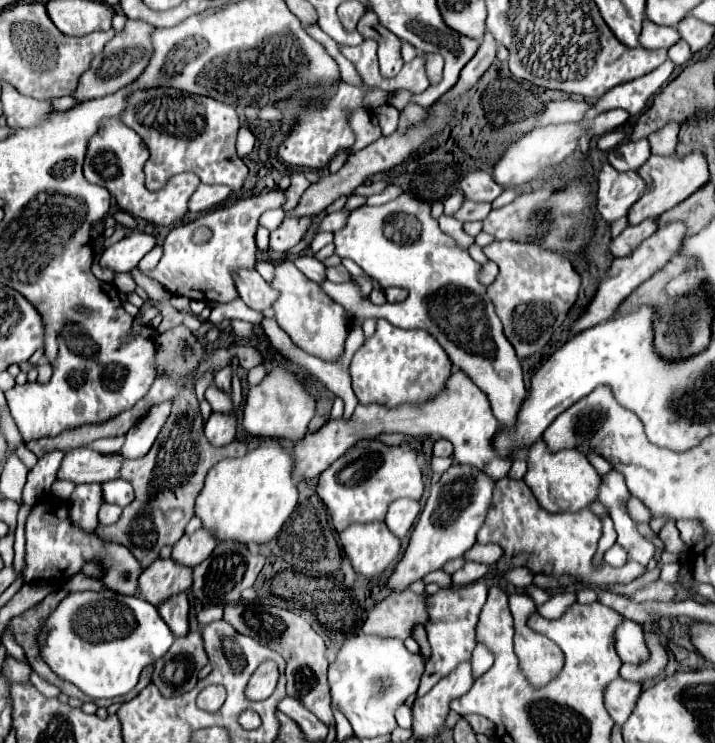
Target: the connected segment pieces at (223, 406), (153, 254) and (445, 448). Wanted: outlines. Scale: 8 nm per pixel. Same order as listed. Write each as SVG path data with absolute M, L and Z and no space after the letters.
M212 385L212 387L206 389L206 399L210 401L212 411L218 411L218 413L232 413L232 409L234 409L234 401L232 401L230 393L218 389L216 385Z
M154 247L154 249L138 263L138 269L140 269L140 271L150 271L150 269L154 269L154 267L158 265L160 257L162 257L162 247Z
M438 439L432 447L434 457L452 457L452 443L448 439Z

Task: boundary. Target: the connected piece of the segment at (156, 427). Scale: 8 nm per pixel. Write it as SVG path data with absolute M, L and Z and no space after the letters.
M160 403L156 407L152 407L148 411L148 415L144 415L128 433L126 433L126 443L124 447L120 449L120 453L126 457L126 459L138 459L138 457L144 457L154 439L158 437L160 429L162 429L162 423L166 423L170 415L170 403Z

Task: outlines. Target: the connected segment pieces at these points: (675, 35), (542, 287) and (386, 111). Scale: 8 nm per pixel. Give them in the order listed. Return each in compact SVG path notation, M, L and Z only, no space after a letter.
M646 19L638 41L646 49L660 49L660 47L668 49L680 41L680 33L676 31L676 27L662 27L662 25L656 25L650 19Z
M494 241L486 245L484 255L500 267L496 281L488 287L490 301L502 321L504 335L512 343L516 355L526 359L542 351L552 333L564 323L580 289L580 275L572 263L560 253L542 249L538 243Z
M384 103L384 105L380 105L380 107L374 109L374 115L378 117L384 135L390 135L390 133L396 131L396 127L398 127L398 117L400 117L400 113L398 113L396 107Z

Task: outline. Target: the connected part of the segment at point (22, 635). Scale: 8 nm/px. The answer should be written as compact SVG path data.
M60 589L60 591L54 591L50 595L46 595L40 603L36 603L32 609L24 611L22 615L18 617L12 617L6 625L6 629L14 635L14 641L24 649L26 653L26 659L30 661L32 669L48 683L56 685L64 695L68 697L78 697L82 701L88 701L86 695L82 695L82 691L78 691L78 687L70 687L70 683L62 683L62 679L58 679L48 667L46 663L42 663L42 657L38 655L38 629L40 629L40 623L42 619L46 619L46 615L50 615L50 611L58 605L58 601L66 595L68 591Z

